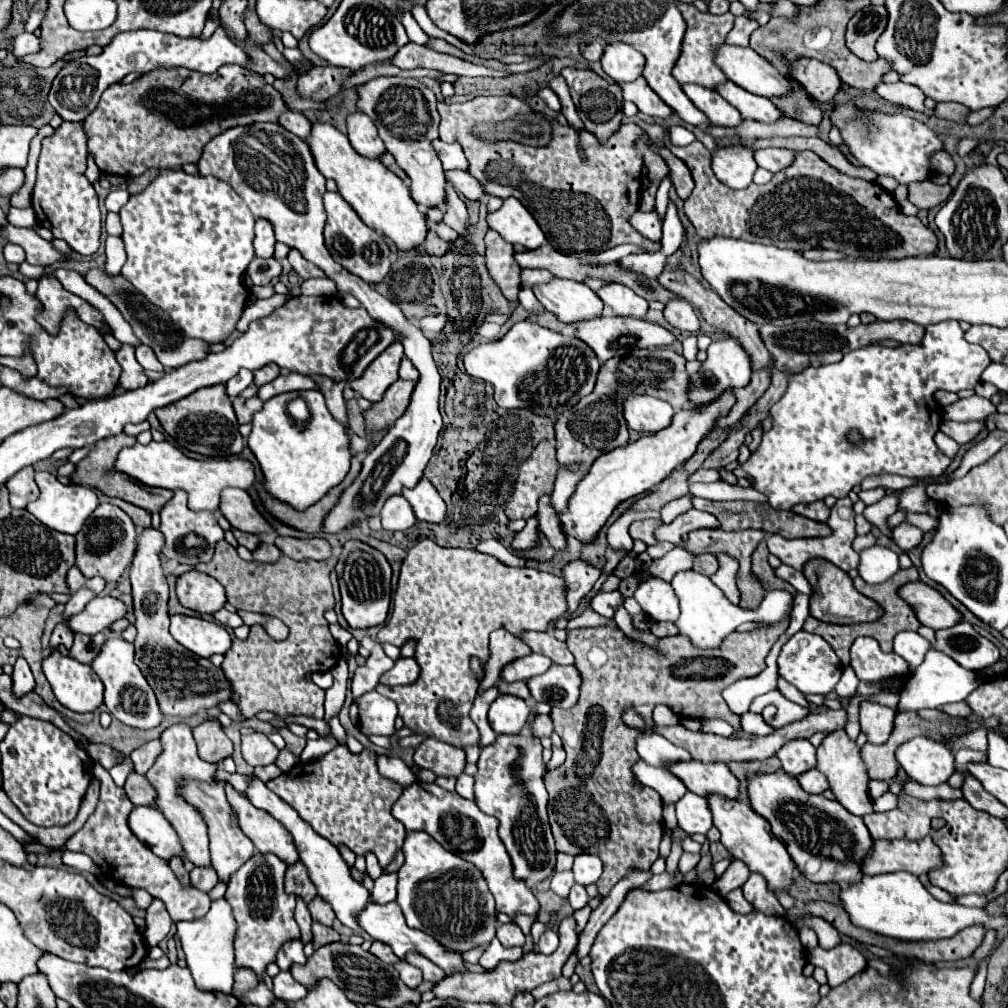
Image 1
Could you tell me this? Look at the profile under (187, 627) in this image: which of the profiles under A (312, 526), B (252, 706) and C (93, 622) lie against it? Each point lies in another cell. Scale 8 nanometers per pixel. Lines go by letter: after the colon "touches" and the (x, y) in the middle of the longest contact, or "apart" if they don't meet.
A: apart
B: touches (230, 645)
C: apart

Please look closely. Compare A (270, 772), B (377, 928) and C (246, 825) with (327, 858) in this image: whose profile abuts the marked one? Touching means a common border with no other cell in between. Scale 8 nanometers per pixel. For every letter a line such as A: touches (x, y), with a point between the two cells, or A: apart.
A: touches (259, 778)
B: touches (360, 912)
C: touches (277, 820)

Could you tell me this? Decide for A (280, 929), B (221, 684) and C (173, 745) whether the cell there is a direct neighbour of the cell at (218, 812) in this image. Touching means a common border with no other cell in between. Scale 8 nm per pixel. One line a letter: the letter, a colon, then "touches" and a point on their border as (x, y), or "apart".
A: touches (241, 866)
B: apart
C: touches (199, 810)

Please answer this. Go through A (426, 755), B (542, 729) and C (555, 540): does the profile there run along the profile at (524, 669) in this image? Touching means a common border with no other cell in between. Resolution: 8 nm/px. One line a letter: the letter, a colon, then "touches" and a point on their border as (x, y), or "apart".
A: apart
B: apart
C: apart

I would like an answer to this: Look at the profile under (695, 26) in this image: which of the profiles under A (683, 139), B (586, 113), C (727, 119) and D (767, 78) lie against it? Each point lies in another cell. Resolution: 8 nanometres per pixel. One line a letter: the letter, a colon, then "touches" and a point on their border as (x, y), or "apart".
A: apart
B: apart
C: touches (700, 85)
D: touches (715, 63)

